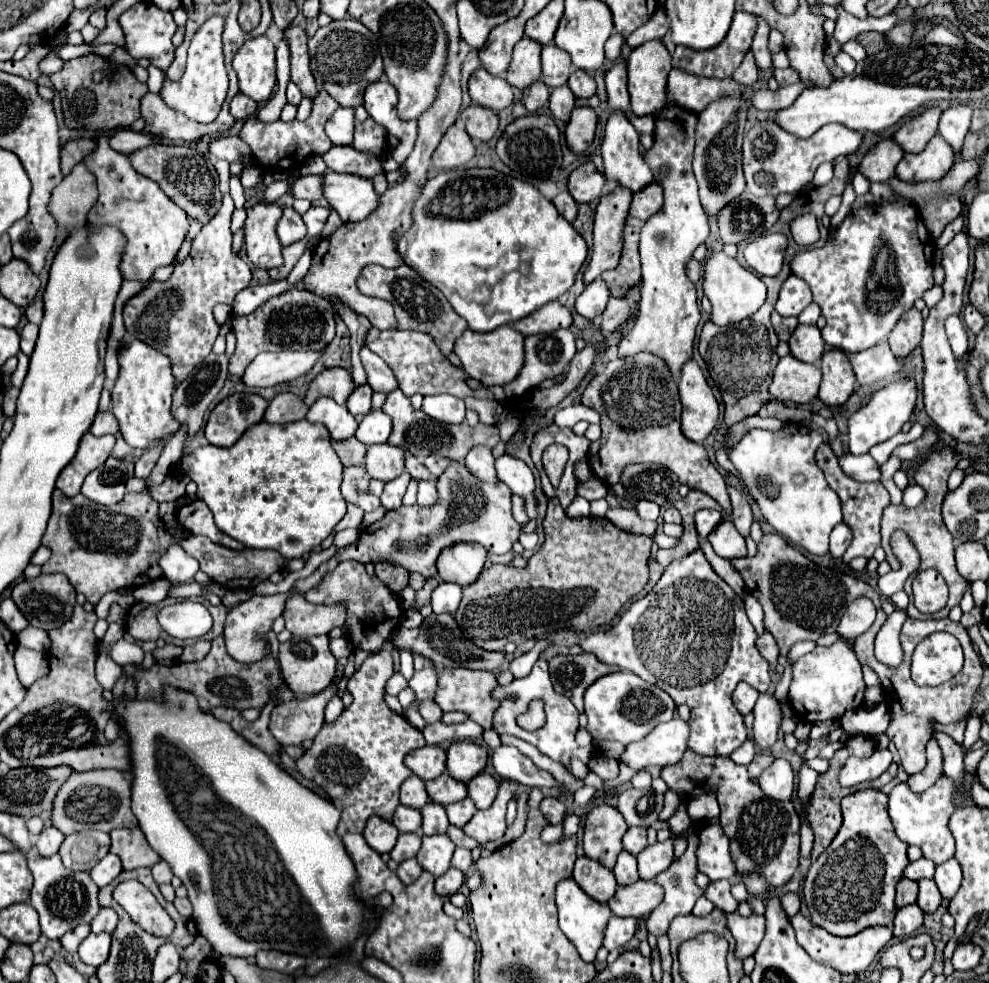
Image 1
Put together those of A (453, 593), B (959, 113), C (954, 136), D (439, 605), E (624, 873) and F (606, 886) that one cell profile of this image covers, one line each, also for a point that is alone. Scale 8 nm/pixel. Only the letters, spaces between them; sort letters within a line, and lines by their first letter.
A D
B C
E
F

